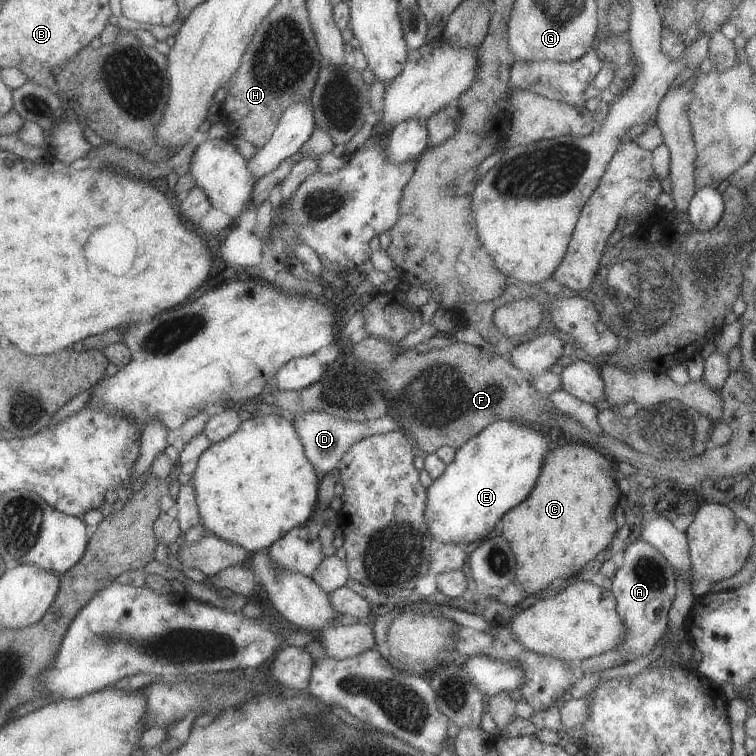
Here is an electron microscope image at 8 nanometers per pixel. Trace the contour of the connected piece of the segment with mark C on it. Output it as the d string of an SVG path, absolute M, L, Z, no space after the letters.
M582 441L551 448L543 458L535 486L519 506L500 518L502 536L507 539L517 562L517 582L526 595L537 594L557 578L577 574L595 558L617 530L613 508L619 498L615 486L616 464Z

